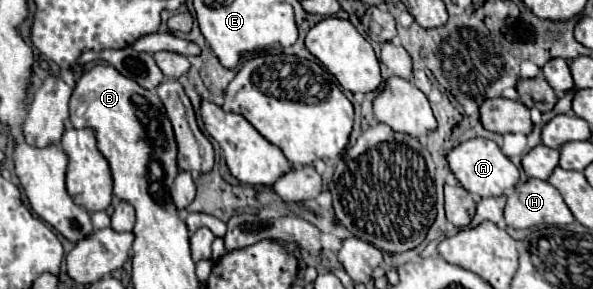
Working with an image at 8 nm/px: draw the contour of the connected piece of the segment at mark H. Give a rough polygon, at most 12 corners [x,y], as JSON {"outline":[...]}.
{"outline":[[536,178],[508,196],[512,228],[574,222],[552,184]]}

